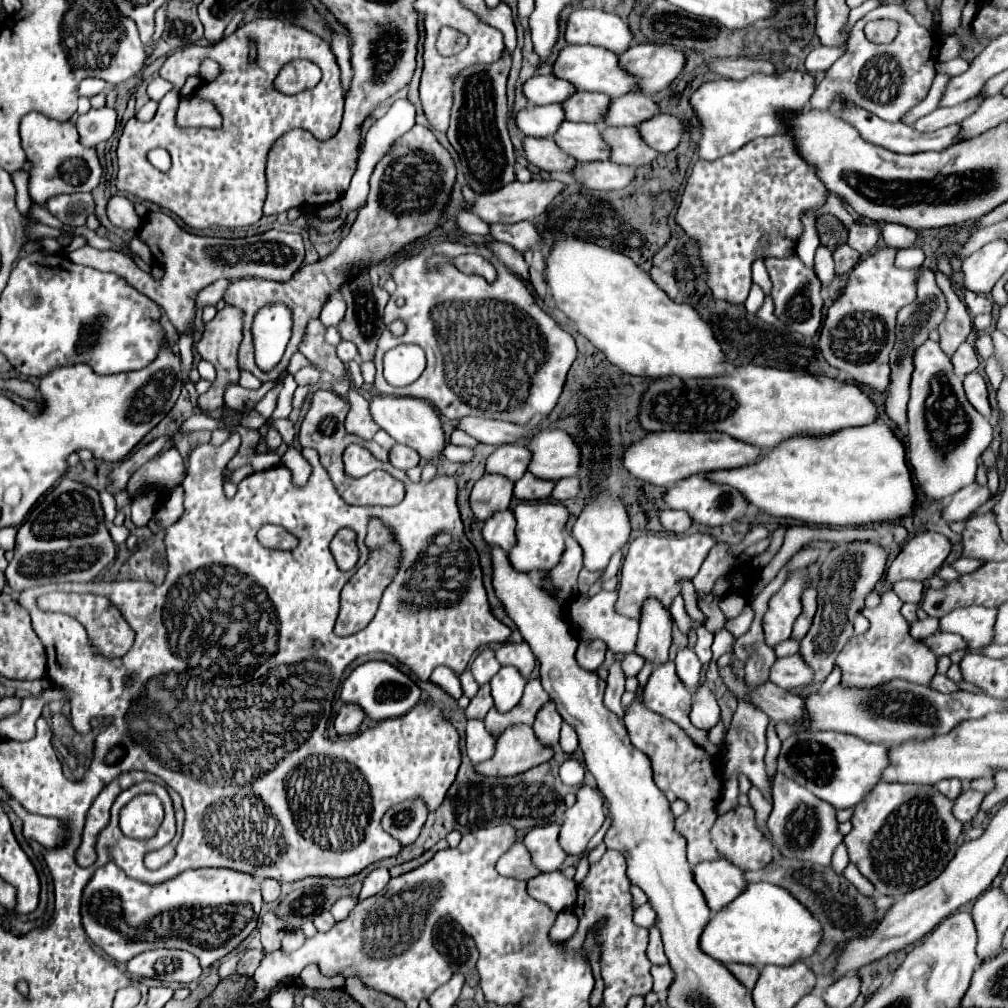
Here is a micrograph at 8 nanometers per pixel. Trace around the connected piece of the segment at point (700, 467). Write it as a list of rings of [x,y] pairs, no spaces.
[[[652,432],[646,434],[642,440],[626,446],[622,466],[630,476],[638,480],[670,488],[674,486],[674,482],[680,482],[692,474],[744,466],[748,462],[754,462],[760,452],[762,450],[756,446],[750,446],[746,442],[730,438],[728,434],[718,432]]]

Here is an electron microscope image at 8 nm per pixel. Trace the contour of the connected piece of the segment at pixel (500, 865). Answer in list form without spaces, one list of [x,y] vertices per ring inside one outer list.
[[[516,842],[514,846],[510,846],[510,850],[496,862],[496,870],[502,876],[510,876],[510,878],[518,878],[518,880],[528,880],[528,878],[540,874],[532,866],[530,854],[522,842]]]

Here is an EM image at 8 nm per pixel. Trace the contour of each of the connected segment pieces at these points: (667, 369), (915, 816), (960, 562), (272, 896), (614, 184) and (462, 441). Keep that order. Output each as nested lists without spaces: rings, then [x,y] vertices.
[[[576,238],[556,240],[550,254],[546,256],[544,280],[550,288],[556,308],[620,370],[648,378],[664,378],[670,374],[680,378],[712,378],[716,374],[724,374],[724,354],[710,326],[692,306],[674,304],[666,292],[662,292],[652,282],[652,278],[642,272],[640,266],[634,264],[628,256]]]
[[[878,782],[870,790],[870,796],[866,796],[862,802],[858,802],[858,806],[854,806],[854,814],[850,818],[852,830],[844,836],[850,862],[856,864],[860,874],[874,884],[876,892],[894,898],[916,890],[926,882],[932,882],[948,866],[950,858],[954,858],[958,848],[958,836],[964,828],[964,824],[954,818],[952,806],[954,802],[944,794],[938,794],[934,786]]]
[[[960,557],[951,566],[959,573],[971,573],[981,567],[985,562],[981,560]]]
[[[272,878],[262,880],[262,898],[264,898],[264,902],[278,900],[280,898],[280,882],[272,880]]]
[[[578,162],[570,174],[576,182],[590,190],[620,190],[634,178],[632,166],[616,166],[612,162]]]
[[[455,429],[451,433],[450,442],[455,445],[463,445],[470,448],[474,448],[478,444],[478,441],[476,439],[458,429]]]

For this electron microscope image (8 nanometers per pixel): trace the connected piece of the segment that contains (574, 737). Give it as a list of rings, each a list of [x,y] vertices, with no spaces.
[[[562,724],[562,734],[560,734],[560,748],[566,754],[572,754],[578,748],[578,734],[574,732],[574,726],[570,724]]]

